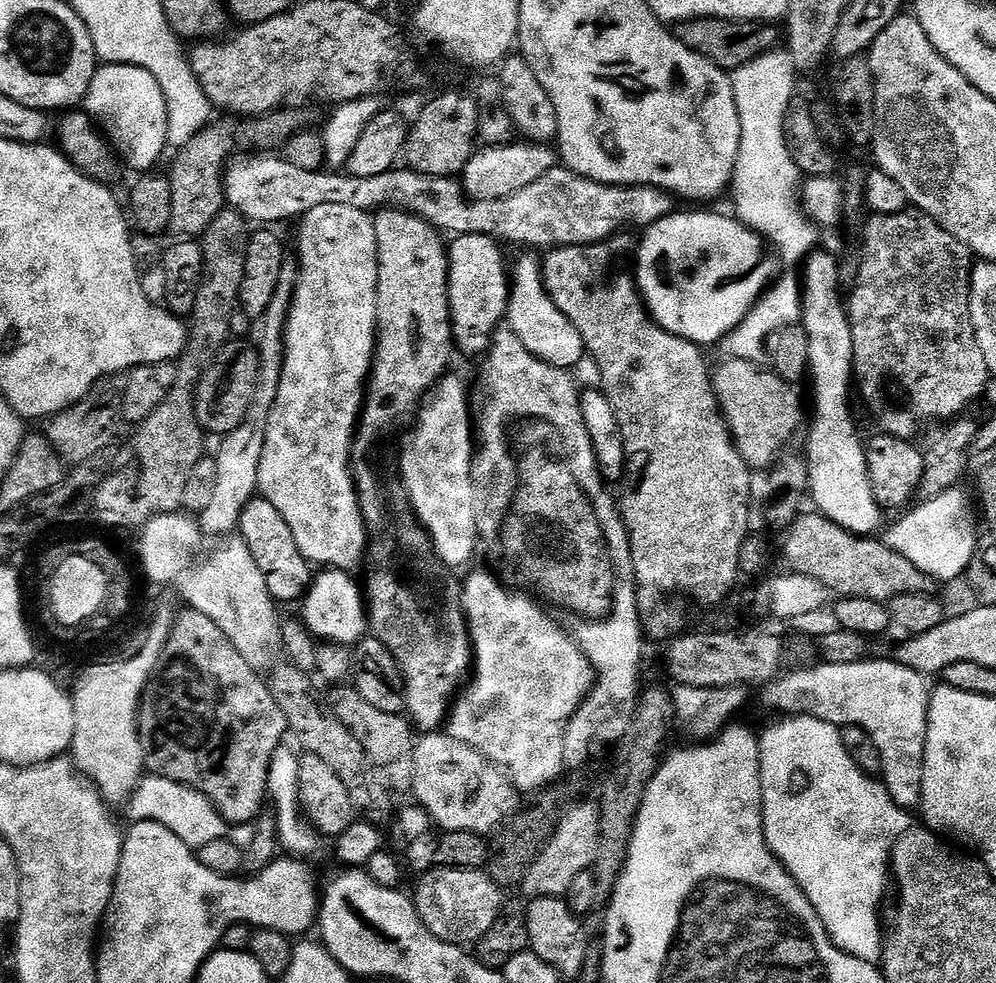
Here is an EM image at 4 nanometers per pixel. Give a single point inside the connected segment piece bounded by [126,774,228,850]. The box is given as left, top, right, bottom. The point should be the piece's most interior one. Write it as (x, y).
(188, 813)

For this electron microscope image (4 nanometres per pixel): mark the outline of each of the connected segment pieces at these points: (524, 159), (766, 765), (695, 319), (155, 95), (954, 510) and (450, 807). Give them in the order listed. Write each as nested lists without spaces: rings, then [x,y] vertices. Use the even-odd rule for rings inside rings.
[[[513,142],[481,147],[472,153],[470,162],[463,170],[464,193],[472,200],[493,200],[518,194],[518,190],[526,190],[526,186],[538,182],[538,178],[557,167],[557,149],[548,147],[552,146],[544,142]]]
[[[785,716],[777,719],[777,724],[772,724],[763,733],[759,733],[760,742],[760,777],[762,778],[762,806],[764,807],[764,833],[766,834],[766,842],[770,846],[770,850],[784,864],[794,882],[798,882],[798,886],[806,894],[806,898],[810,902],[810,906],[814,906],[814,910],[818,914],[818,918],[822,922],[822,926],[827,930],[828,937],[835,942],[842,951],[850,954],[859,960],[865,960],[871,964],[879,965],[884,955],[885,933],[880,933],[880,903],[884,900],[884,891],[890,888],[890,861],[892,851],[896,849],[896,844],[908,833],[910,827],[909,809],[900,808],[894,802],[894,798],[890,798],[888,789],[875,776],[868,776],[854,762],[854,758],[850,758],[850,754],[846,754],[846,746],[842,746],[842,738],[840,737],[841,729],[830,722],[822,722],[813,716]]]
[[[677,210],[643,229],[641,236],[644,237],[638,240],[634,252],[636,283],[652,319],[667,332],[673,332],[691,344],[719,345],[744,321],[749,310],[760,301],[760,297],[772,287],[782,272],[775,251],[766,246],[764,237],[728,216],[719,216],[716,212]]]
[[[105,64],[97,67],[82,108],[96,121],[108,143],[122,157],[123,163],[127,167],[129,164],[136,171],[136,174],[151,173],[155,169],[152,167],[159,162],[164,148],[169,147],[168,115],[166,114],[166,98],[162,94],[162,86],[158,86],[158,82],[154,82],[154,74],[150,74],[138,66]]]
[[[960,486],[953,487],[938,494],[930,502],[917,503],[901,515],[905,516],[886,535],[886,542],[891,548],[902,554],[902,558],[910,558],[910,562],[914,562],[918,570],[922,570],[936,582],[956,580],[959,576],[961,579],[968,571],[970,558],[974,558],[978,516],[974,511],[973,501],[972,504],[968,501],[968,496],[962,489]]]
[[[440,730],[429,731],[417,739],[411,795],[416,796],[415,803],[428,813],[437,829],[472,831],[482,837],[495,833],[522,807],[517,785],[501,769],[478,750],[466,746],[466,742],[458,742],[458,738]]]

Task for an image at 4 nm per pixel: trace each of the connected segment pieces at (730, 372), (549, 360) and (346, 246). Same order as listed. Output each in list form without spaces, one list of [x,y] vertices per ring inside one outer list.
[[[725,359],[723,363],[724,365],[720,369],[715,369],[712,388],[716,392],[716,400],[720,404],[724,420],[732,432],[732,440],[736,444],[738,454],[742,454],[742,458],[747,462],[749,468],[767,470],[787,449],[784,447],[791,442],[792,435],[800,428],[800,396],[793,385],[787,384],[784,379],[767,367],[751,364],[745,360]]]
[[[524,256],[514,264],[514,271],[510,276],[506,324],[514,334],[518,334],[518,338],[522,338],[522,342],[532,354],[542,358],[542,362],[550,366],[572,370],[580,359],[585,359],[586,349],[582,334],[578,334],[570,318],[566,318],[566,314],[562,314],[562,310],[554,306],[544,285],[541,261],[532,256]]]
[[[314,206],[299,221],[300,224],[300,256],[298,263],[300,273],[296,289],[292,295],[292,305],[288,321],[284,327],[284,365],[282,378],[274,398],[274,406],[270,410],[270,418],[266,422],[266,442],[262,446],[262,458],[258,466],[258,492],[268,500],[286,518],[286,526],[290,526],[290,534],[294,534],[294,542],[298,542],[298,550],[313,566],[323,566],[328,570],[353,570],[360,563],[365,563],[366,553],[370,548],[370,533],[364,522],[360,509],[360,493],[356,490],[354,475],[354,437],[358,431],[360,413],[364,406],[364,394],[368,382],[368,374],[372,371],[372,357],[376,354],[376,295],[378,294],[378,246],[374,234],[374,219],[369,213],[354,210],[354,206]]]

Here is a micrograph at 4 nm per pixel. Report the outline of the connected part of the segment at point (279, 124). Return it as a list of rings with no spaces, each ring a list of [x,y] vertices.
[[[277,110],[268,112],[264,118],[248,118],[243,121],[244,124],[239,128],[236,124],[219,124],[213,123],[198,133],[194,138],[190,138],[190,142],[186,142],[186,146],[182,146],[176,153],[176,157],[172,160],[172,172],[167,173],[170,182],[170,232],[176,235],[176,238],[200,238],[203,237],[204,231],[210,226],[210,222],[214,222],[214,218],[218,218],[218,214],[225,211],[226,197],[224,194],[224,174],[226,165],[229,163],[232,151],[236,148],[240,136],[248,144],[257,144],[257,149],[270,150],[272,146],[279,147],[293,137],[301,127],[299,118],[290,113],[290,110]]]

